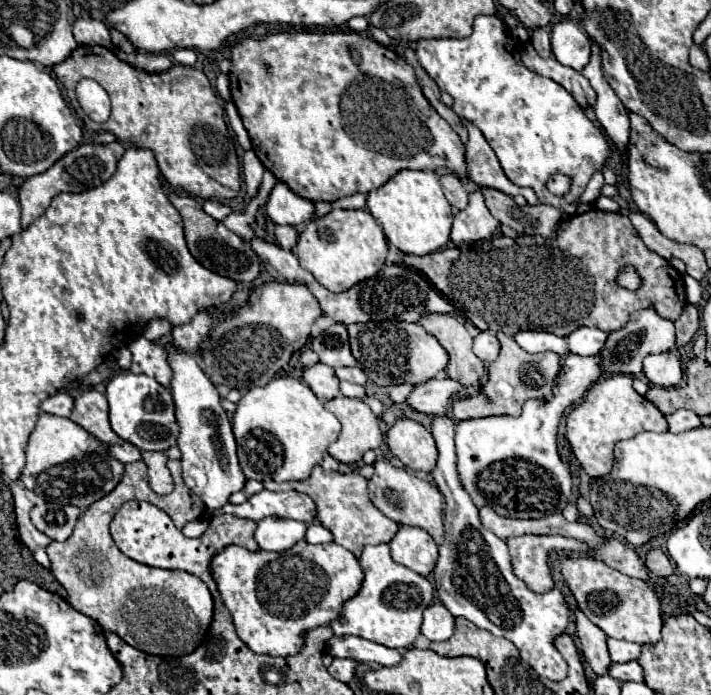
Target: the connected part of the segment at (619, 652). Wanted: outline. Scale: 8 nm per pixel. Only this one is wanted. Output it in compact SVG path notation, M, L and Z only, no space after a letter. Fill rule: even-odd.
M608 639L608 651L614 663L628 663L632 659L638 659L642 653L642 645L620 641L620 639Z

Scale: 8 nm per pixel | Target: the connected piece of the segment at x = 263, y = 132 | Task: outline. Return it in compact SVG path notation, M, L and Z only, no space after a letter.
M294 31L294 33L276 33L268 35L264 39L244 39L232 49L232 71L230 71L230 91L232 99L240 111L240 117L244 121L244 127L250 135L252 147L256 147L256 155L262 161L262 165L278 179L284 181L294 193L308 201L336 201L354 193L368 193L372 189L382 187L392 175L396 175L402 169L450 169L454 171L464 183L466 181L466 161L464 161L464 145L456 131L436 113L436 109L426 101L422 91L418 89L418 81L414 77L414 69L404 61L404 57L398 57L388 47L376 43L374 39L362 35L362 33L306 33L306 31Z

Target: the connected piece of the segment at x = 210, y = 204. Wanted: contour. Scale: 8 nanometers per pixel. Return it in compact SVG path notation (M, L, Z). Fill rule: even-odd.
M206 201L206 203L204 203L204 211L206 211L212 219L216 219L216 221L224 221L224 219L232 213L230 207L226 207L226 205L218 203L218 201Z

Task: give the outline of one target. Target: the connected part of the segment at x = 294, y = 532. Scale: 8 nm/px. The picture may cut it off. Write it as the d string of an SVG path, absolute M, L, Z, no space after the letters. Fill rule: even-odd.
M266 517L258 523L254 533L256 543L264 551L286 551L304 539L306 523L294 519L280 519L280 517Z

